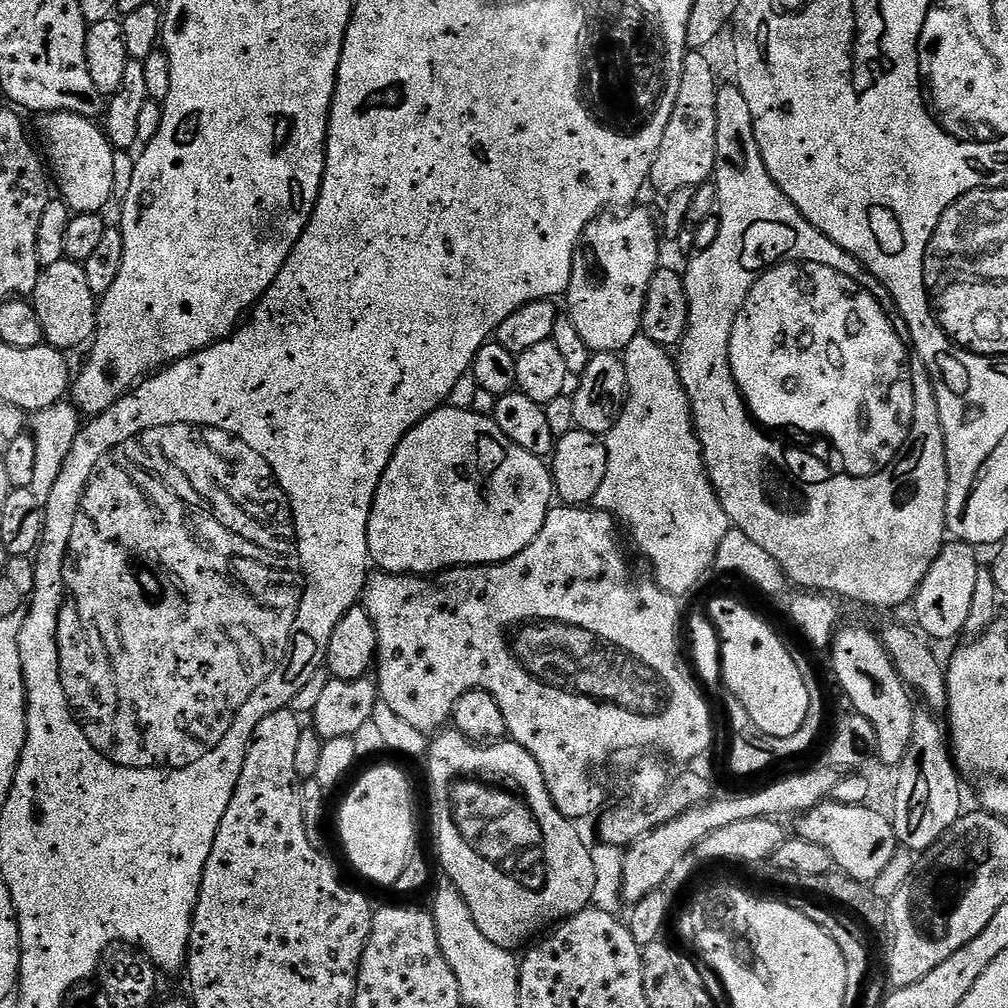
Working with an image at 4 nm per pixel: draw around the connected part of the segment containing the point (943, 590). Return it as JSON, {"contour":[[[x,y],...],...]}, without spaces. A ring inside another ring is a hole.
{"contour":[[[945,543],[938,558],[930,566],[926,578],[922,578],[914,597],[914,605],[916,604],[916,620],[921,628],[919,631],[925,637],[952,640],[956,635],[959,637],[963,633],[966,618],[970,618],[970,601],[974,598],[974,585],[977,584],[978,574],[982,571],[982,564],[976,561],[976,552],[977,549],[970,544]]]}

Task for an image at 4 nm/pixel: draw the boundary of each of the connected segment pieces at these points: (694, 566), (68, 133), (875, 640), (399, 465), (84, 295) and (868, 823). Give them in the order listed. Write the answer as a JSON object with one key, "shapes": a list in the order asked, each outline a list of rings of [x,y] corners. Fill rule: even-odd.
{"shapes":[[[[644,335],[635,336],[622,349],[628,379],[628,399],[616,425],[603,437],[608,455],[608,473],[594,494],[591,507],[610,512],[621,525],[632,531],[644,556],[656,567],[654,579],[671,596],[684,598],[700,584],[700,579],[715,565],[718,545],[729,530],[728,515],[708,477],[696,425],[692,423],[692,403],[680,381],[680,369],[673,353]]],[[[50,112],[37,120],[40,120],[36,124],[40,131],[39,143],[42,145],[47,167],[54,177],[55,187],[56,184],[60,187],[59,195],[64,203],[76,214],[103,213],[103,208],[107,206],[108,199],[116,188],[117,155],[105,135],[105,129],[95,119],[69,112]]],[[[842,628],[830,641],[832,672],[836,675],[841,690],[848,695],[848,700],[852,703],[851,711],[866,718],[873,726],[876,739],[875,755],[880,755],[884,764],[898,766],[910,746],[910,734],[914,730],[913,719],[917,713],[914,707],[912,708],[913,697],[910,695],[910,689],[898,674],[894,662],[884,648],[883,639],[877,633],[875,636],[864,628]]],[[[445,406],[437,412],[431,412],[425,420],[418,422],[398,442],[398,450],[390,458],[390,466],[386,466],[386,474],[378,482],[378,490],[374,494],[374,502],[370,510],[368,523],[368,554],[371,563],[381,572],[392,572],[396,576],[427,576],[437,572],[446,572],[449,568],[470,568],[482,564],[501,564],[517,556],[542,530],[546,522],[546,514],[554,506],[554,485],[549,465],[541,457],[530,454],[530,450],[522,450],[522,446],[514,446],[502,430],[498,430],[496,421],[491,415],[480,412],[467,412],[464,408]]],[[[65,258],[44,268],[38,278],[38,286],[34,286],[32,291],[30,303],[38,314],[38,322],[42,322],[45,341],[53,348],[69,350],[80,348],[84,343],[85,347],[95,337],[98,298],[86,283],[83,263]]],[[[823,802],[804,812],[796,821],[798,822],[795,835],[806,842],[812,842],[814,846],[822,846],[822,850],[830,854],[833,865],[855,880],[874,881],[882,870],[889,866],[890,860],[894,858],[898,849],[896,832],[892,829],[891,819],[885,813],[883,816],[882,813],[875,812],[872,806],[863,804],[846,806],[835,802]]]]}

